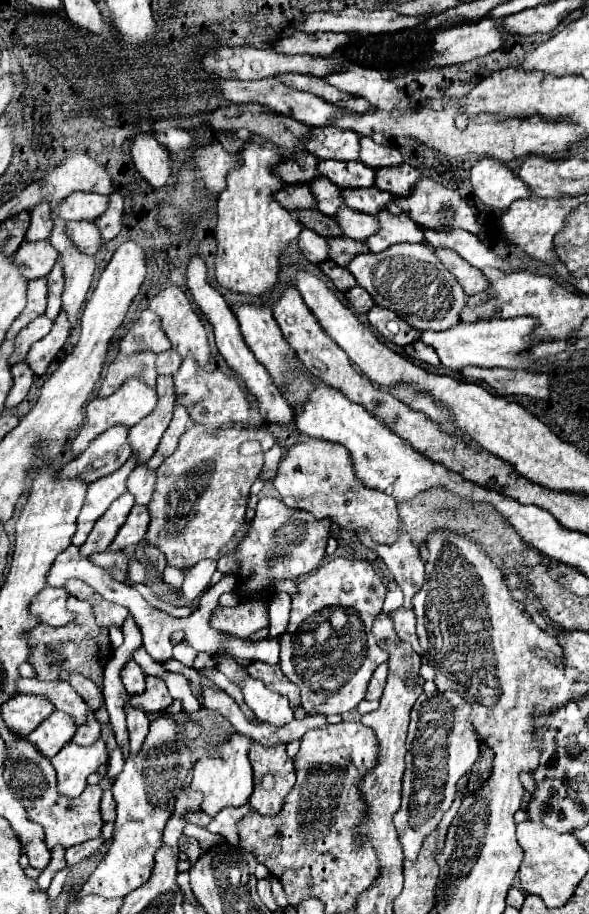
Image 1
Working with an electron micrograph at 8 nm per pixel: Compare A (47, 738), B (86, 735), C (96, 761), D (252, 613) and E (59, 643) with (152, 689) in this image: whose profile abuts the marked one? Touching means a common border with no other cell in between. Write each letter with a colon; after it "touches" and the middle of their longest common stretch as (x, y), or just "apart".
A: apart
B: apart
C: apart
D: apart
E: apart

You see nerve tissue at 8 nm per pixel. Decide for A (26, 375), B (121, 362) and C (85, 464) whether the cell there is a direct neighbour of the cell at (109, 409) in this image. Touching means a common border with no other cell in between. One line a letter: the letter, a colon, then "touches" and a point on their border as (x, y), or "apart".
A: apart
B: touches (125, 379)
C: touches (102, 432)

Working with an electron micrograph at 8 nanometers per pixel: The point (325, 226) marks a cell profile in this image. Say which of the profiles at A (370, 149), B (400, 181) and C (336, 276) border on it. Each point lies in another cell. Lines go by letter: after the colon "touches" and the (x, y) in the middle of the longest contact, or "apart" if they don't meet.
A: apart
B: apart
C: apart

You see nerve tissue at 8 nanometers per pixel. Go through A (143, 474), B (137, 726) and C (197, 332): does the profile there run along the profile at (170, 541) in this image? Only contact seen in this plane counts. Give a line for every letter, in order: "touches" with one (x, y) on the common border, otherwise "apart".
A: touches (154, 488)
B: apart
C: apart

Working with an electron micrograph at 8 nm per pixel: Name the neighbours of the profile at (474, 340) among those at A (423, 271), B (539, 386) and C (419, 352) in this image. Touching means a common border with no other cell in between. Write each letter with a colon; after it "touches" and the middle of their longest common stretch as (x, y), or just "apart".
A: touches (440, 330)
B: touches (492, 367)
C: touches (431, 348)

